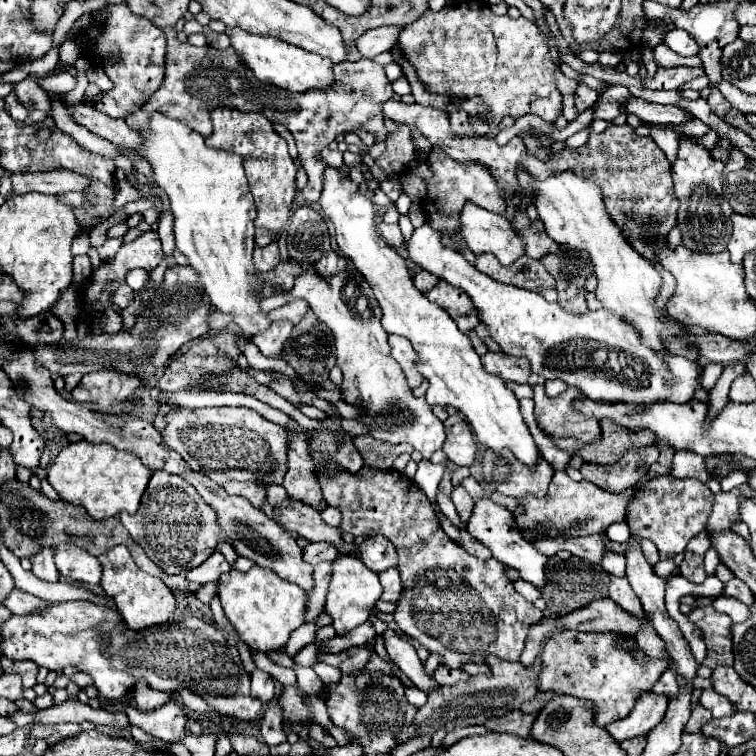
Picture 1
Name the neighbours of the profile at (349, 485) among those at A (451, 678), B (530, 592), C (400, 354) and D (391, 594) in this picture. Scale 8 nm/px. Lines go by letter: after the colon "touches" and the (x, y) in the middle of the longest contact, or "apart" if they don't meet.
A: touches (450, 667)
B: touches (520, 593)
C: apart
D: touches (401, 583)

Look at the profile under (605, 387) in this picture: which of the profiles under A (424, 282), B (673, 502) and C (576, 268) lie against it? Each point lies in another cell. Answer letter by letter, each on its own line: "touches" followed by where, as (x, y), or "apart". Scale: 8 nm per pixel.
A: touches (432, 273)
B: apart
C: touches (568, 311)

